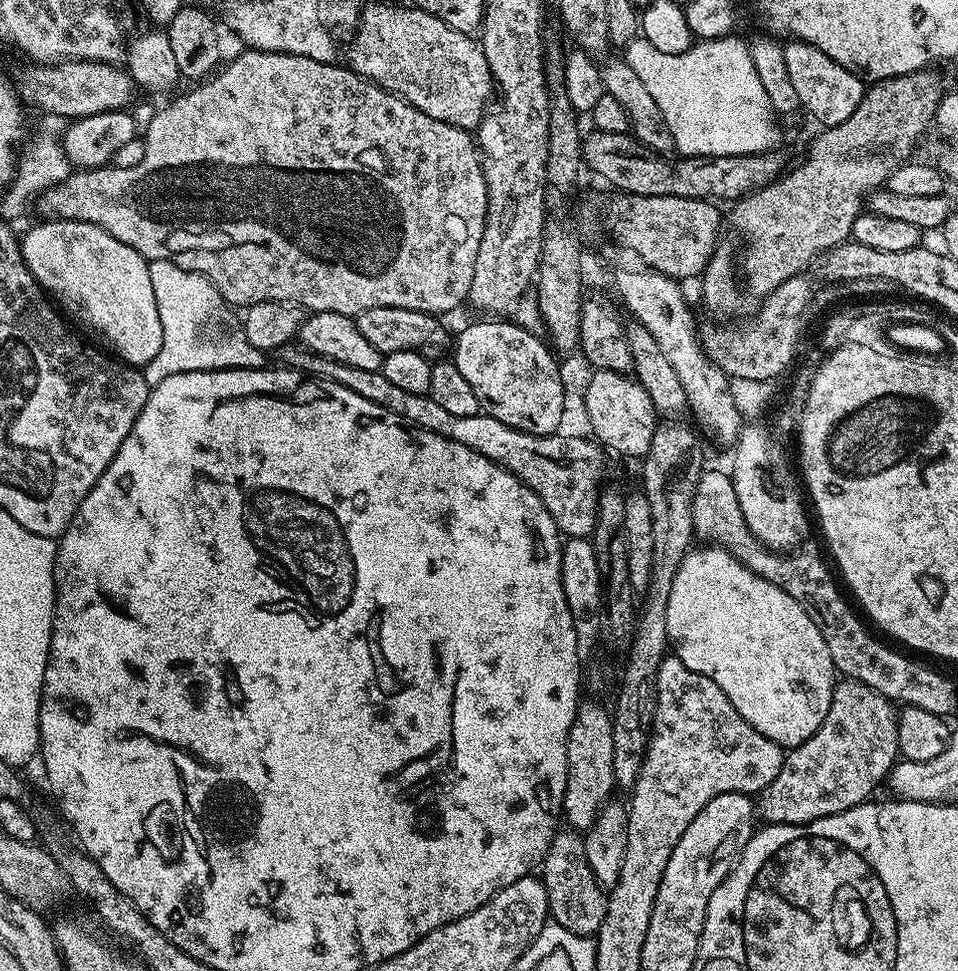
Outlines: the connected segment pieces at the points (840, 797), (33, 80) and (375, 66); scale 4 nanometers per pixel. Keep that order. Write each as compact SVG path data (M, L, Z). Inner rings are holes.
M840 678L836 681L836 689L832 692L832 705L826 714L826 718L822 722L822 726L818 726L818 730L812 736L801 739L800 744L793 752L789 751L784 757L784 765L782 770L778 770L778 778L774 778L774 782L770 782L770 786L766 786L758 793L758 812L761 817L765 816L768 824L809 824L818 818L826 818L833 816L839 812L850 810L854 806L865 803L869 799L868 796L875 790L879 784L883 785L888 779L888 773L892 771L892 765L897 763L900 756L900 747L898 746L898 722L896 721L898 708L893 701L888 700L882 694L878 694L870 686L866 686L857 680Z
M61 60L59 64L36 64L28 67L32 68L21 74L20 84L18 80L19 95L29 105L32 103L34 107L41 108L41 113L49 116L93 116L124 110L133 103L134 81L123 67L116 64L103 64L93 60Z
M369 3L360 16L354 35L347 41L346 52L347 48L346 64L353 72L402 97L406 103L422 110L422 114L438 118L438 122L475 130L489 111L488 103L494 100L492 71L479 39L454 30L454 26L446 26L442 18L434 18L434 14L426 14L418 7L399 8L396 4Z

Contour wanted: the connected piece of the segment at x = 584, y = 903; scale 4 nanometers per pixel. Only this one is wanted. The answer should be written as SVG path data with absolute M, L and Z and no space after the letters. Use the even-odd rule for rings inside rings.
M560 830L552 840L542 861L542 879L548 895L548 911L557 924L566 926L570 934L595 937L606 918L609 893L600 887L586 860L584 836L576 830Z

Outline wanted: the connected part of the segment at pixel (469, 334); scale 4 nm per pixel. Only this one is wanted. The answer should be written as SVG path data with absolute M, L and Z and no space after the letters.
M480 318L477 324L468 324L460 332L460 337L455 337L454 352L456 348L456 356L454 355L454 363L458 366L459 372L462 373L462 378L466 378L466 382L470 382L470 386L474 389L474 394L478 394L478 402L481 409L487 415L498 418L498 422L506 422L506 426L522 430L526 434L534 434L535 436L551 436L561 431L560 423L564 420L564 380L560 377L560 368L556 365L557 357L554 355L553 349L547 343L544 344L539 339L541 338L535 332L529 332L518 322L513 322L508 318Z

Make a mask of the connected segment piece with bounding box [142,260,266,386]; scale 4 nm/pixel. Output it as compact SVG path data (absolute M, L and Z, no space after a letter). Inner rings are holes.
M153 260L149 263L150 282L154 285L154 302L158 302L158 318L162 318L162 346L158 349L158 354L154 354L154 358L150 358L148 364L143 365L142 371L148 385L162 382L165 378L170 378L170 374L186 374L187 372L213 372L216 368L262 368L265 367L266 352L262 349L256 349L244 337L244 329L241 321L232 317L233 309L225 304L220 291L214 286L214 282L210 282L208 276L203 276L197 272L190 270L182 270L182 266L174 266L174 262L169 260Z

